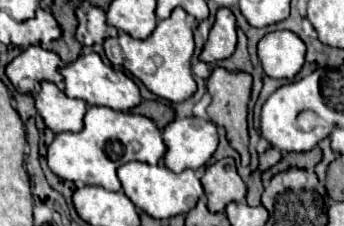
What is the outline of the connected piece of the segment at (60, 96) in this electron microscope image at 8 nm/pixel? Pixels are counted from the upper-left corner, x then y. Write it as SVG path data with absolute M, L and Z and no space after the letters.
M40 83L42 89L36 95L36 109L44 119L46 127L54 133L64 131L80 131L82 119L86 113L86 103L82 99L72 99L64 91L60 91L54 83Z

